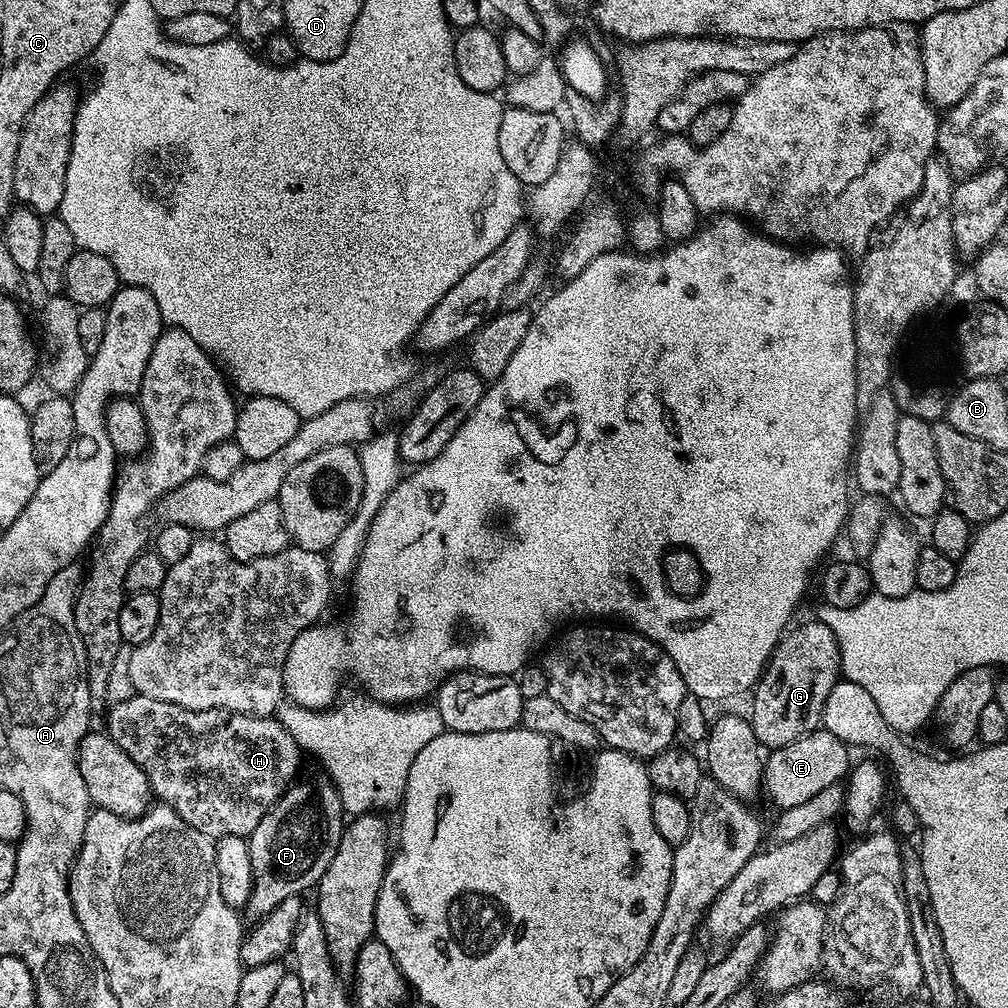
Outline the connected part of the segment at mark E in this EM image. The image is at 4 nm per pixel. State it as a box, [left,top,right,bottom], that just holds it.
[763,730,850,809]

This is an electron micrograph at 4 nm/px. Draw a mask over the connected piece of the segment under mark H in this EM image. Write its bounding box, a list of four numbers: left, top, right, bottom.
[106,694,302,838]

